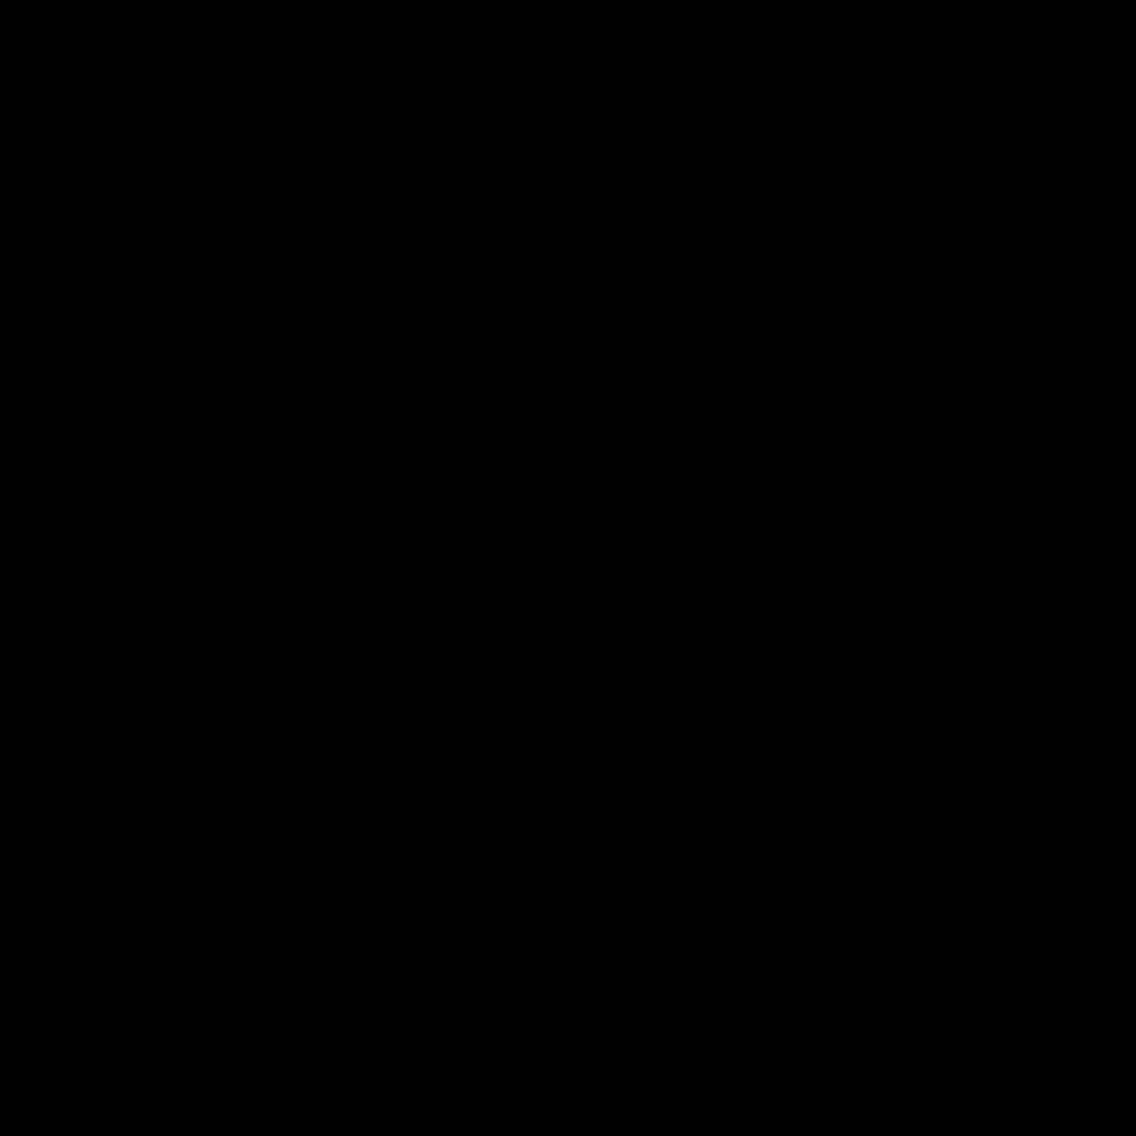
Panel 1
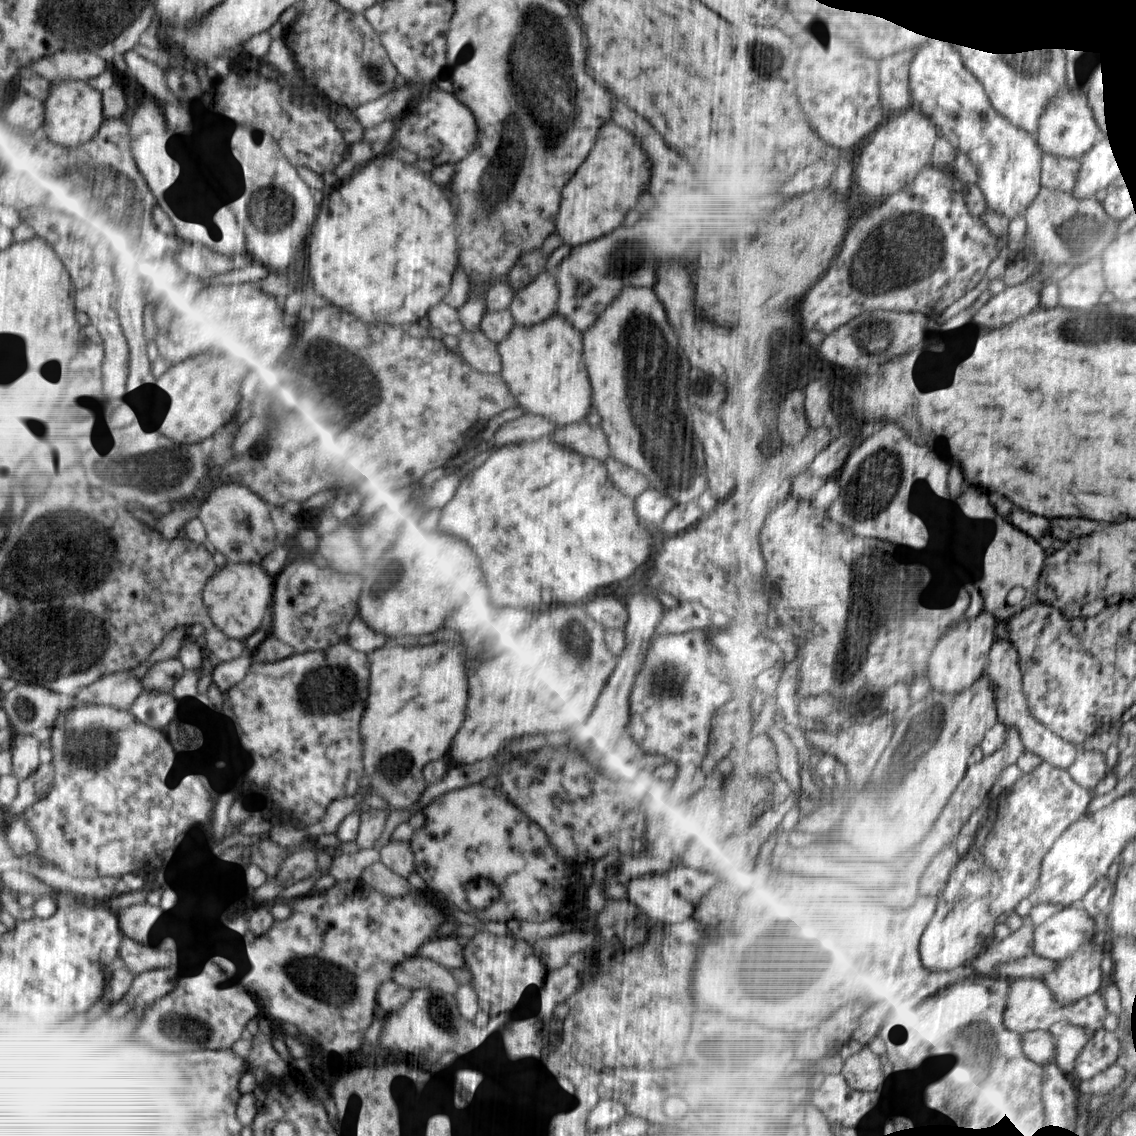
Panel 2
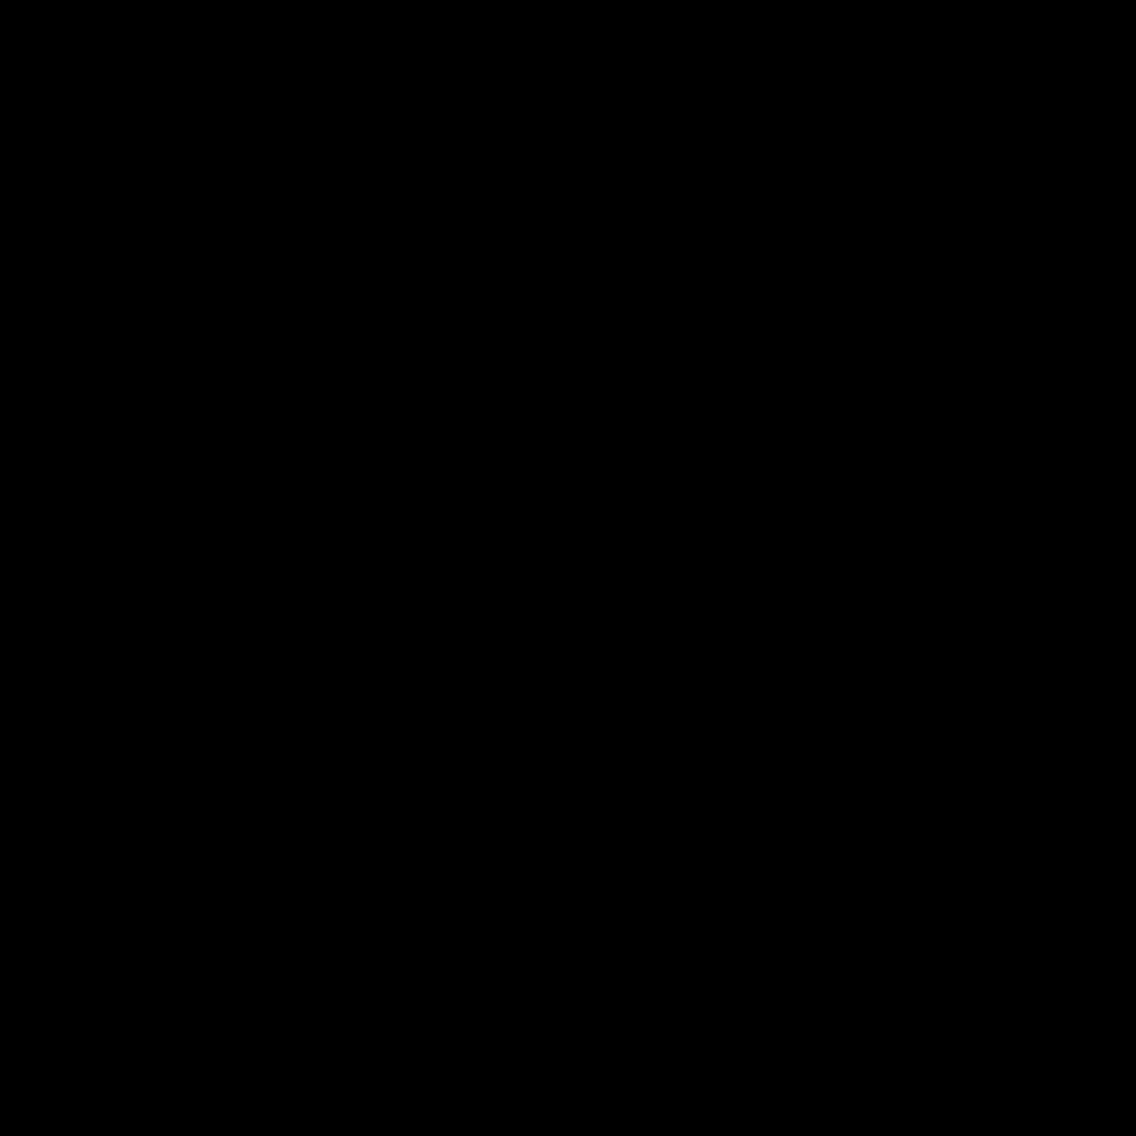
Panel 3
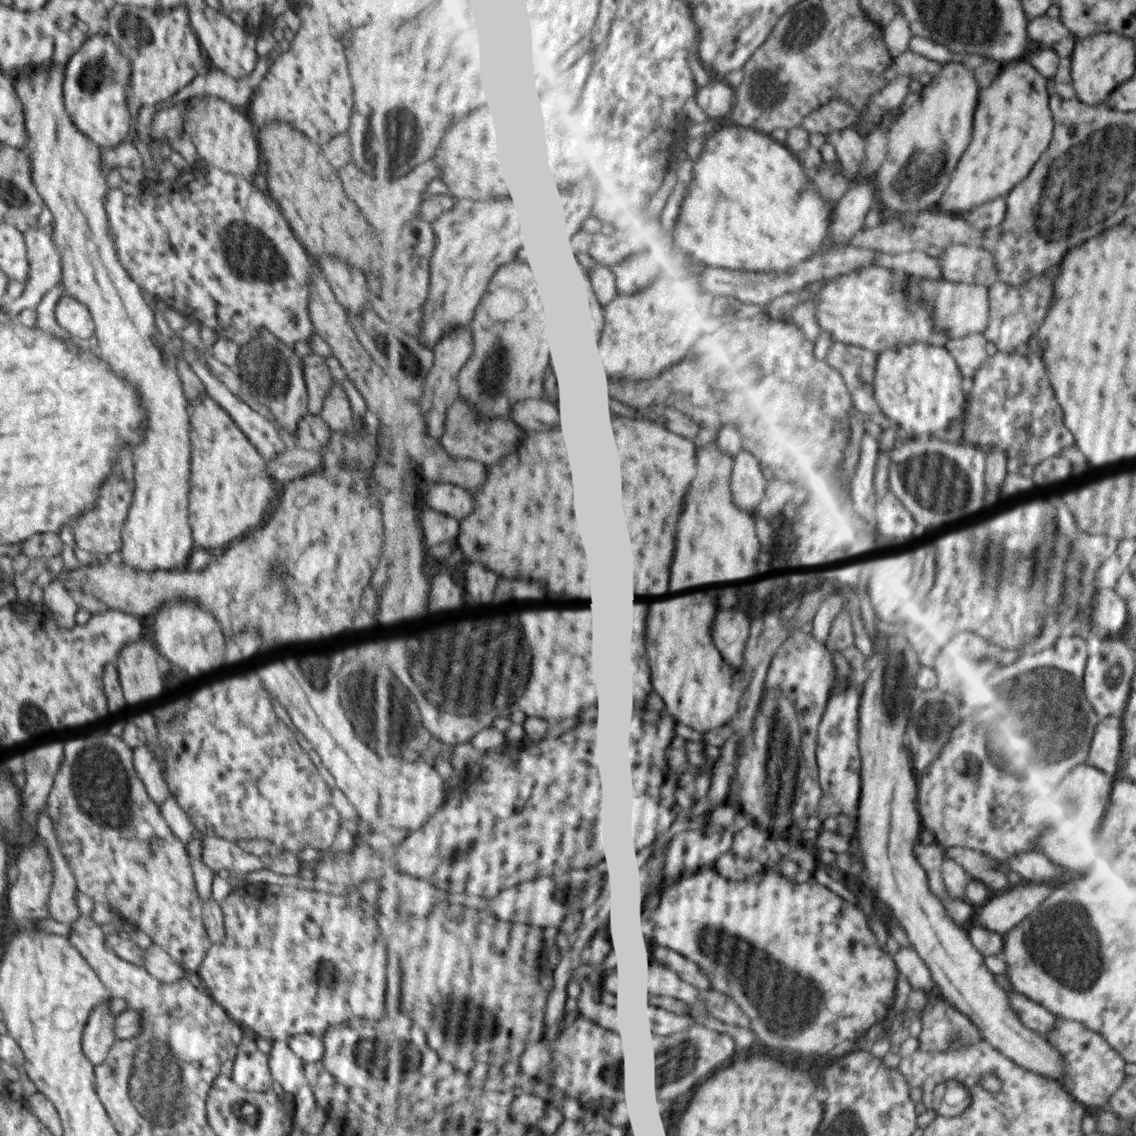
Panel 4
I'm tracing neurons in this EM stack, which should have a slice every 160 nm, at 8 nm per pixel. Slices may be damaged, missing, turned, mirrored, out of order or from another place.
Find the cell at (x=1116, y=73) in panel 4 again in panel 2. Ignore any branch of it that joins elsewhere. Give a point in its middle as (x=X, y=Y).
(x=73, y=116)

